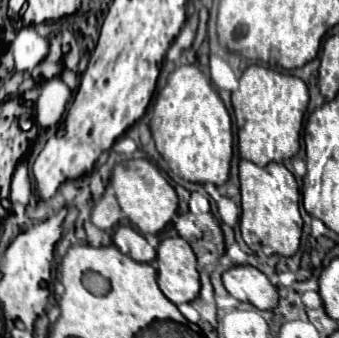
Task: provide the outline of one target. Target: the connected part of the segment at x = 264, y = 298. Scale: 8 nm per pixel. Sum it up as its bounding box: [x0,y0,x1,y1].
[222,265,278,309]

